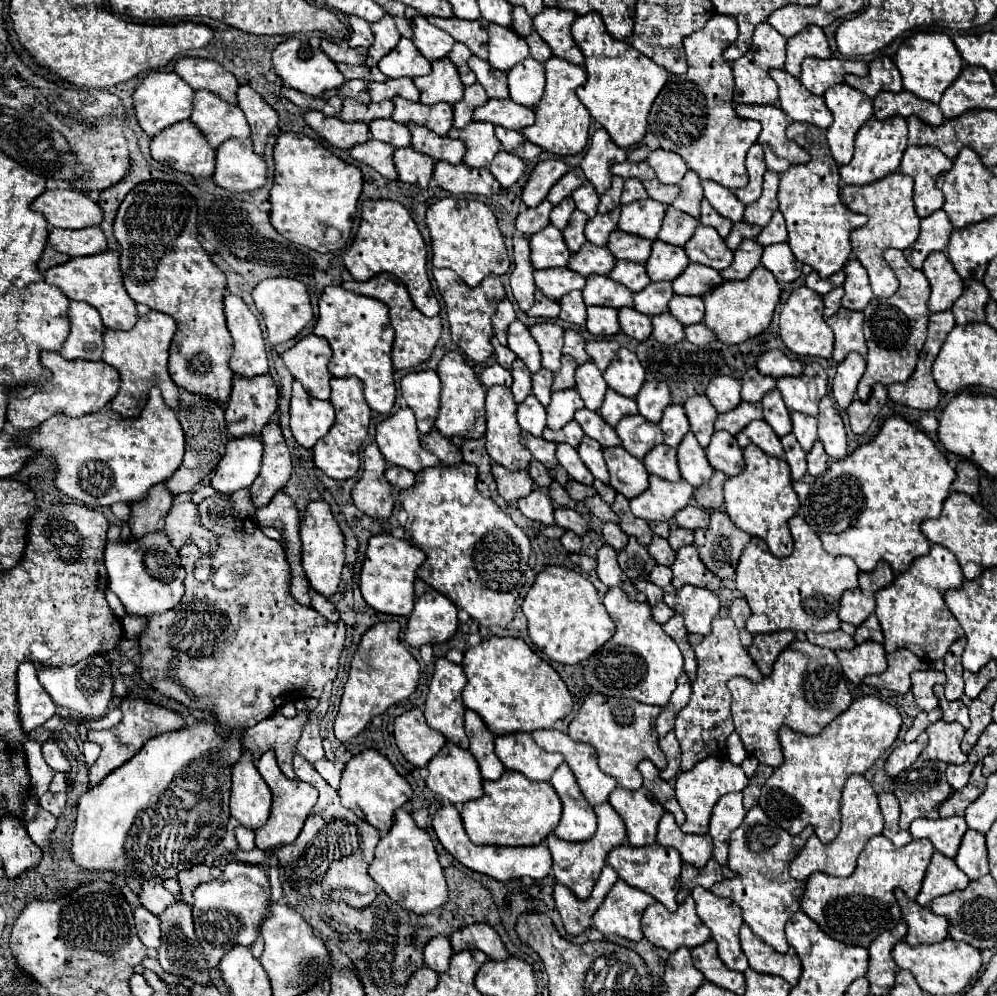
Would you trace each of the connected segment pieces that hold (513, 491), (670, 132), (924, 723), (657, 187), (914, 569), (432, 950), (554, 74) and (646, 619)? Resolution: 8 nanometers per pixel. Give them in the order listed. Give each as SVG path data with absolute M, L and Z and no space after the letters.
M494 464L492 474L494 474L496 484L498 484L498 494L506 502L516 502L522 496L528 496L532 492L534 482L530 480L530 474L526 470L512 472L508 468L502 468L500 464Z
M714 14L702 30L686 36L684 50L688 72L668 78L648 116L648 130L658 138L660 148L680 154L688 168L702 180L718 182L730 190L746 186L748 176L744 158L760 134L758 122L740 118L734 112L734 76L722 52L736 40L736 36L738 24L734 16L722 14Z
M940 706L934 708L932 712L920 712L920 714L914 718L912 726L908 728L908 732L906 732L906 736L904 736L904 742L914 742L920 732L924 732L930 724L934 724L934 722L940 720L940 718L942 718L942 708L940 708Z
M646 180L644 182L644 186L646 186L646 192L648 192L648 196L650 198L654 198L654 200L658 200L658 202L664 202L664 204L672 204L674 202L674 198L678 196L678 192L680 192L680 186L676 186L676 184L662 184L660 180Z
M932 544L926 556L920 556L912 566L898 574L894 582L876 592L876 616L884 634L884 650L894 652L898 648L908 648L920 660L934 662L944 658L944 652L964 636L962 626L956 622L952 612L944 604L944 592L948 588L958 588L964 582L960 564L956 556L940 546Z
M436 936L424 948L424 962L434 972L442 974L442 972L446 972L452 954L454 952L452 952L452 946L450 946L450 940L446 936Z
M552 56L546 60L546 90L538 106L534 108L536 112L536 122L528 128L522 130L522 134L542 146L548 152L568 156L568 154L578 154L586 142L588 142L588 126L590 126L590 112L584 108L580 98L576 96L576 88L586 82L588 74L582 66L570 64L568 60L560 60L558 56Z
M610 588L604 596L604 606L616 622L616 632L586 660L584 682L590 686L590 692L666 706L684 666L678 644L652 618L650 604L630 600L622 588Z

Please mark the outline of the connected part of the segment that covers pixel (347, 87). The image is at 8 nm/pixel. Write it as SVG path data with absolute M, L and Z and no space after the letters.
M346 80L340 88L336 88L332 94L338 94L342 98L354 98L362 104L370 104L370 94L366 90L366 82L364 80Z

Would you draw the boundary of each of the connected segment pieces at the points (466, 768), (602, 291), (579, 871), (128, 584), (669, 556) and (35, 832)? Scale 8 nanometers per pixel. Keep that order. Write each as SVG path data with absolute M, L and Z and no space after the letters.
M446 742L438 756L428 762L426 786L452 804L482 798L482 776L476 758L468 750Z
M588 276L586 286L582 290L586 306L610 306L610 308L624 308L632 306L634 294L622 284L612 282L610 276Z
M598 804L594 808L598 812L598 832L586 840L586 842L564 842L560 838L556 838L554 834L550 834L546 838L546 846L552 852L552 872L556 876L556 880L564 886L568 886L580 900L586 900L600 876L600 870L606 864L606 856L612 848L616 848L618 844L626 842L626 828L622 818L618 816L618 812L608 804Z
M152 532L146 534L138 540L130 538L126 542L122 540L114 540L106 544L104 550L104 564L108 568L108 588L120 598L120 602L124 604L128 614L136 614L136 616L154 616L154 614L162 614L170 608L176 608L182 600L184 594L184 566L180 564L178 558L178 550L170 544L170 540L166 540L166 532Z
M660 536L652 538L652 542L648 544L648 552L652 554L652 558L658 564L664 564L664 566L672 566L672 562L676 560L676 552L670 548L668 540L660 538Z
M38 808L36 818L26 824L26 830L34 840L34 844L46 850L50 846L50 832L54 830L54 826L56 826L56 816L50 816L44 808Z

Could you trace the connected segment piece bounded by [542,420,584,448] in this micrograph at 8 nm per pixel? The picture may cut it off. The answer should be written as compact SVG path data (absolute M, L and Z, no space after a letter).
M572 420L572 422L568 422L568 424L566 424L564 428L560 428L560 430L550 430L550 428L546 428L544 434L542 434L542 438L544 438L544 440L558 442L558 444L560 444L560 442L566 442L566 444L578 448L578 444L580 444L582 438L584 438L584 432L582 432L580 424L578 424L576 420Z

